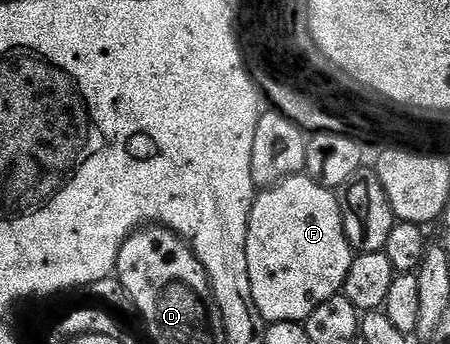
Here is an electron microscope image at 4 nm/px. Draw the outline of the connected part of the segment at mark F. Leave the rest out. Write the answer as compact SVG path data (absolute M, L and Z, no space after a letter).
M296 174L288 180L282 180L279 184L272 184L270 188L262 189L258 193L259 197L250 201L247 213L245 215L245 231L241 236L241 260L245 265L245 288L249 293L249 303L253 309L254 315L260 321L267 324L290 324L292 322L306 321L307 316L317 310L317 306L326 304L329 300L336 299L337 293L343 287L343 277L349 270L349 266L353 259L353 249L345 239L343 240L343 232L345 225L341 222L341 214L339 213L339 202L336 193L329 188L323 188L314 180L308 179L307 176Z

